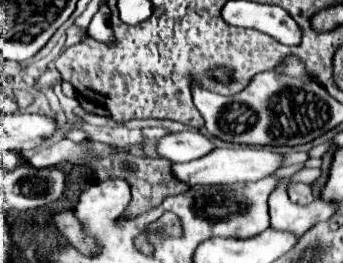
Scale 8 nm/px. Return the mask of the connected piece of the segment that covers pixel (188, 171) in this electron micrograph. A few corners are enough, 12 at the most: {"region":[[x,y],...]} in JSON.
{"region":[[215,145],[173,165],[179,181],[233,185],[271,177],[283,155],[269,146]]}

